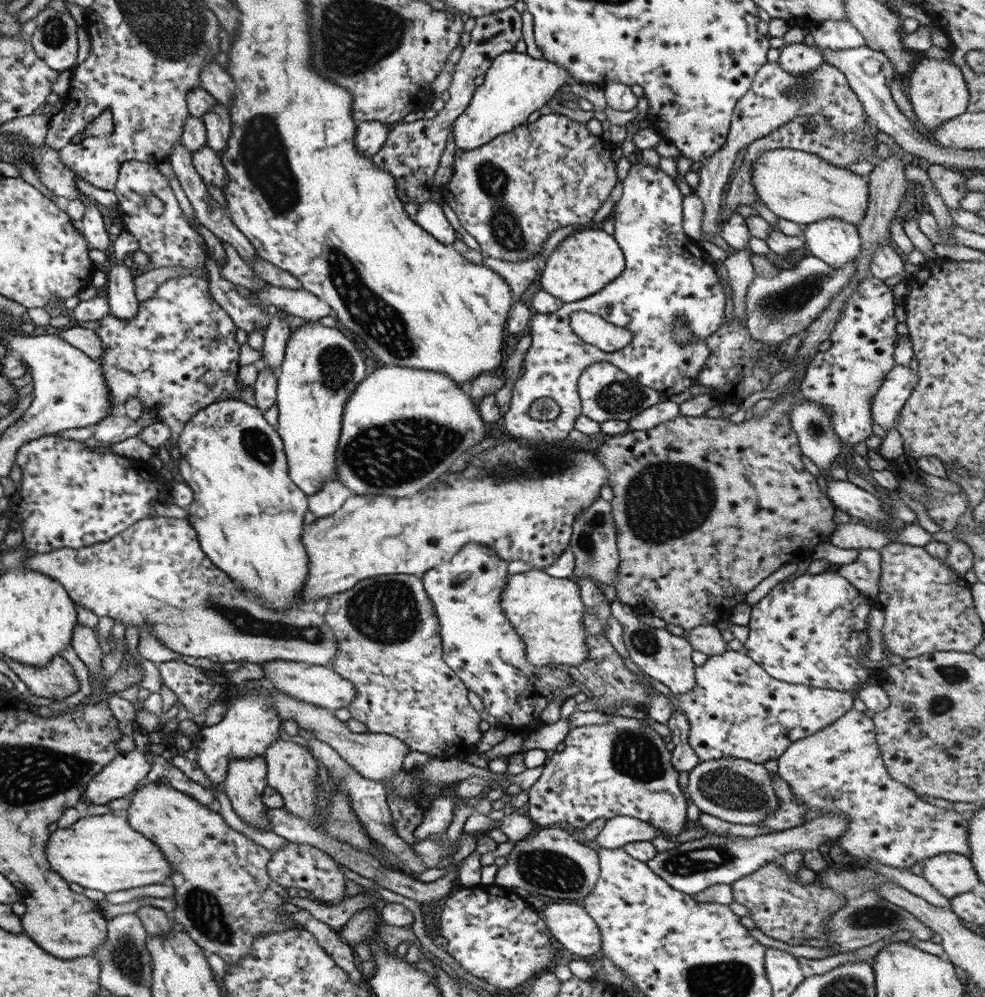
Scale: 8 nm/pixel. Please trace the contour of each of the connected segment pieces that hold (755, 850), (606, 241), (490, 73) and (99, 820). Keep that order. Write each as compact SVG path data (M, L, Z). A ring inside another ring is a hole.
M834 812L820 815L808 823L782 831L747 837L725 835L709 835L697 840L679 843L679 846L656 851L645 866L664 880L671 888L693 896L714 884L729 885L741 877L748 876L755 870L780 859L793 848L799 848L805 853L813 853L818 846L827 840L836 839L846 829L846 818Z
M601 229L574 231L555 246L545 260L539 276L543 291L558 298L562 303L575 302L595 294L624 269L624 257L616 240Z
M514 50L498 54L483 73L483 78L482 84L473 91L467 108L457 116L451 127L450 135L455 150L459 152L479 148L481 144L487 144L489 140L523 125L528 116L551 100L561 86L574 82L558 64Z
M102 814L87 816L63 829L55 829L46 840L45 860L47 864L68 884L74 882L81 888L99 890L105 894L125 890L127 888L139 888L147 884L168 883L171 864L165 860L161 849L145 838L141 833L135 832L121 814Z

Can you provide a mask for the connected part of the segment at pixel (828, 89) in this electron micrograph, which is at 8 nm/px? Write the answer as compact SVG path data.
M765 61L765 64L756 70L751 86L737 100L733 108L725 143L719 150L704 158L701 161L701 168L697 171L699 184L693 193L703 203L701 234L705 233L708 238L719 234L715 221L720 210L719 204L723 194L721 190L730 180L729 173L738 152L751 142L789 123L791 119L807 120L817 114L825 117L837 133L849 133L849 130L861 129L865 125L865 119L868 118L862 110L860 100L850 89L845 75L828 62L823 61L816 69L800 75L790 75L785 72L778 65L778 61Z

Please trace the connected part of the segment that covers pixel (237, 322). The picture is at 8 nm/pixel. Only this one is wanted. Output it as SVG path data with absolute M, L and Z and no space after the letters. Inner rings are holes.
M207 255L204 260L207 270L208 293L212 299L231 317L236 328L248 334L255 329L261 334L269 320L269 315L239 295L233 289L233 283L219 274L216 261Z

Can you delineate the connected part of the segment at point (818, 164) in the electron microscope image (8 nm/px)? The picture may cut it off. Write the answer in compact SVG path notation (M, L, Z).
M787 148L773 150L759 155L756 163L753 163L752 166L751 181L753 181L753 189L758 200L761 204L767 206L778 218L784 218L789 220L789 222L804 226L831 217L857 226L865 214L869 189L867 180L845 169L837 168L817 155Z

